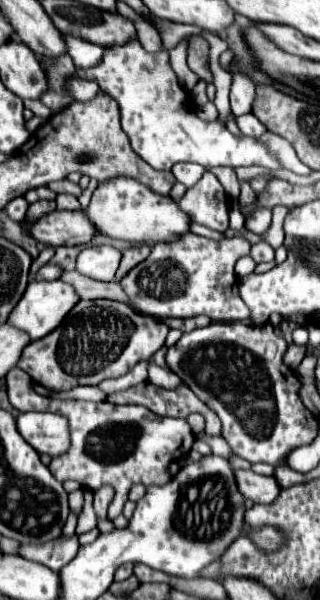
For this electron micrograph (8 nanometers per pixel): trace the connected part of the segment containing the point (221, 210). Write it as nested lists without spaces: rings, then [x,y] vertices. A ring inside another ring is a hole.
[[[204,173],[196,185],[186,189],[178,205],[192,215],[194,223],[216,231],[228,229],[228,197],[212,173]]]

